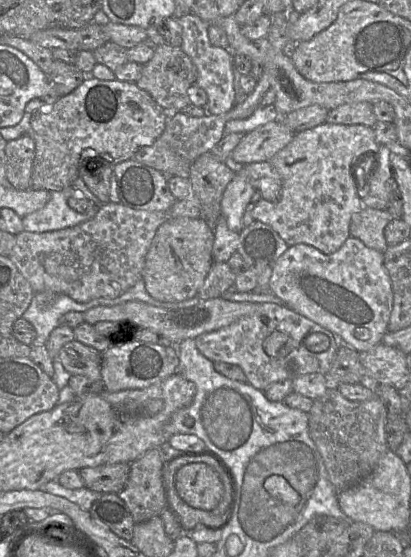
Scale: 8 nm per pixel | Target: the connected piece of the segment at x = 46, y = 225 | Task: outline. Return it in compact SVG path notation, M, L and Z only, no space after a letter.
M72 186L50 193L50 199L41 209L22 218L24 231L42 233L79 225L92 219L100 205L94 205L87 213L78 213L67 204L67 199L77 189Z

